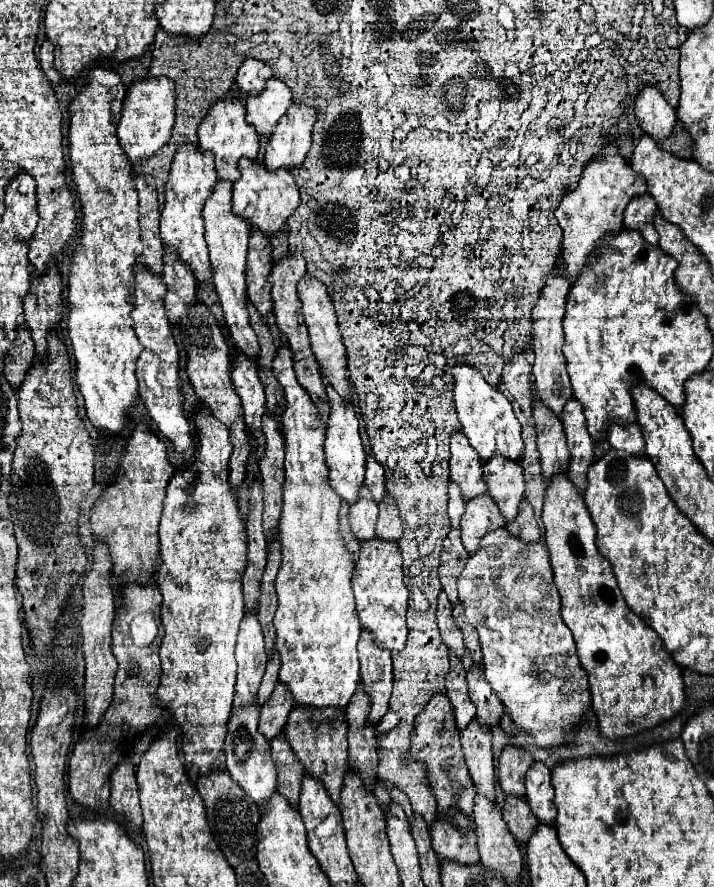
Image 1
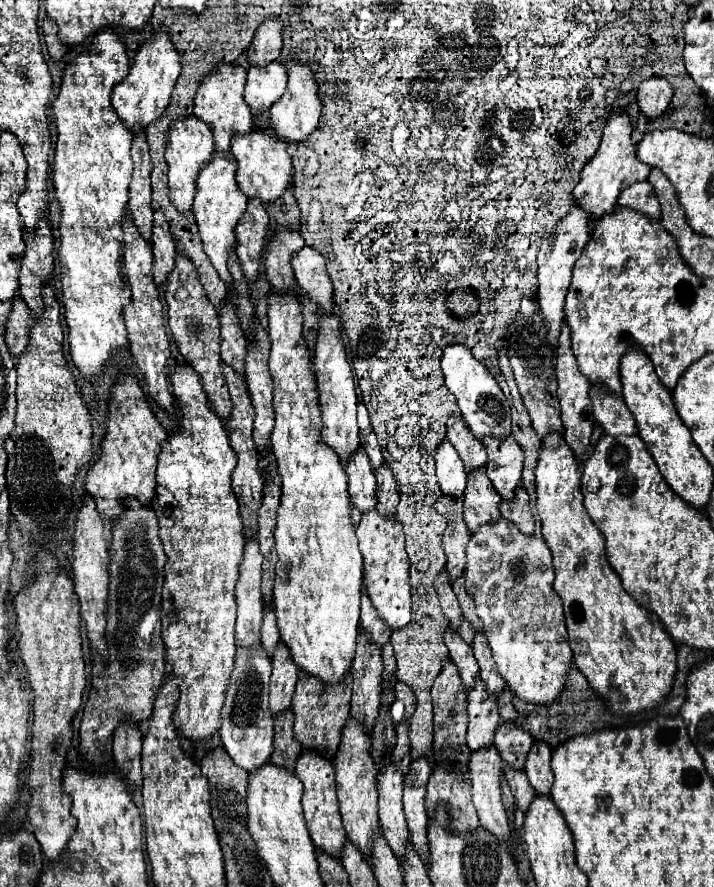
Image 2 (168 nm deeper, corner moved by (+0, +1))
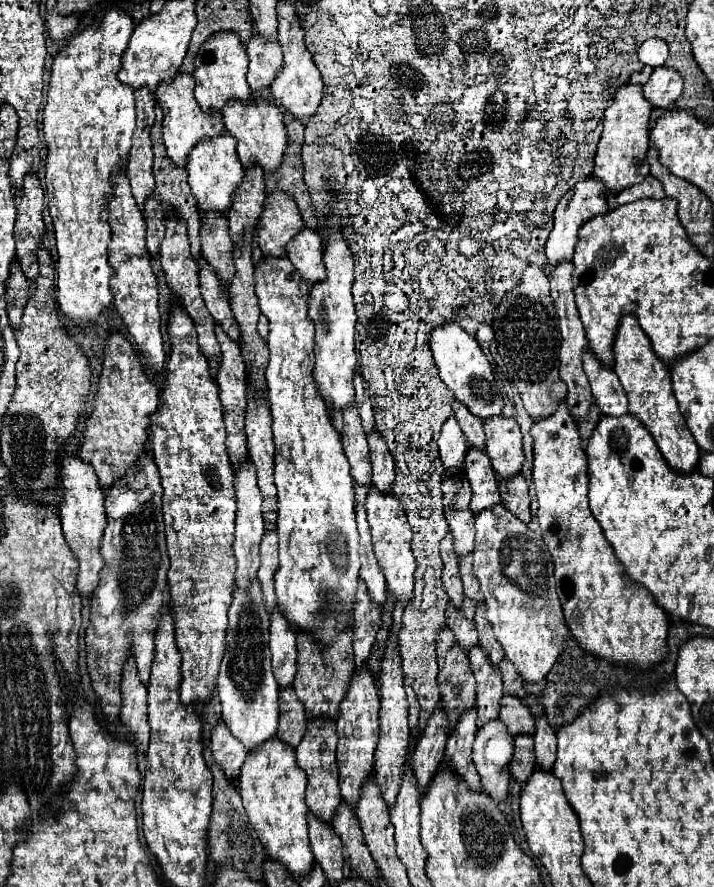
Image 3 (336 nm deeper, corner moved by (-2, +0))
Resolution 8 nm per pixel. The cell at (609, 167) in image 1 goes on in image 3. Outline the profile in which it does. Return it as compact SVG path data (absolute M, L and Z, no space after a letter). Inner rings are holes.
M624 85L614 93L612 105L604 111L604 131L594 157L592 177L604 183L604 195L616 195L646 179L650 173L646 153L648 153L648 119L652 105L644 99L640 85Z

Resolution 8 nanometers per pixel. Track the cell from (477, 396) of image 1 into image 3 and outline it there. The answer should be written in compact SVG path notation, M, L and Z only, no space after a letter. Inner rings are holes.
M450 323L446 327L436 327L430 337L430 349L440 373L440 379L448 385L448 389L454 393L454 397L468 407L468 411L482 421L490 417L500 417L502 415L502 393L494 381L492 367L482 353L480 345L472 335L462 331L456 323Z

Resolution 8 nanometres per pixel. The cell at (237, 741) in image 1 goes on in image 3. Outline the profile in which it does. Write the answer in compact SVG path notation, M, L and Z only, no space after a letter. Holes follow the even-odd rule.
M258 581L250 585L246 593L234 589L234 599L228 611L228 635L226 653L218 673L218 697L222 703L222 721L232 731L232 735L246 747L254 751L274 737L278 729L278 683L272 675L272 661L268 651L268 627L270 619L262 613L262 595Z

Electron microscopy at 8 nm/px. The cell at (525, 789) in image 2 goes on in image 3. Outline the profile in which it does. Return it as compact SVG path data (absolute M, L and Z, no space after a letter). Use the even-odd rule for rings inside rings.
M520 735L514 739L514 757L508 765L510 775L518 781L518 783L526 783L530 779L530 775L536 769L536 761L534 761L534 739L528 735Z

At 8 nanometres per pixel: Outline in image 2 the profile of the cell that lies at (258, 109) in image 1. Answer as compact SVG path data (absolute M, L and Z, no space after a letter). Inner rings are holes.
M280 62L266 64L264 68L250 66L244 86L244 100L256 112L268 110L284 94L286 82L286 68Z

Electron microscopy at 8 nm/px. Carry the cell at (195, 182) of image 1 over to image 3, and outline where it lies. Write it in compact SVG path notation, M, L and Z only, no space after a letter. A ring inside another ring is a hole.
M178 73L176 81L170 81L170 85L162 85L162 89L158 89L158 103L164 109L162 139L168 151L168 159L178 167L186 167L188 155L196 143L224 133L222 121L210 121L210 117L206 117L206 113L198 109L198 103L194 101L194 77Z

